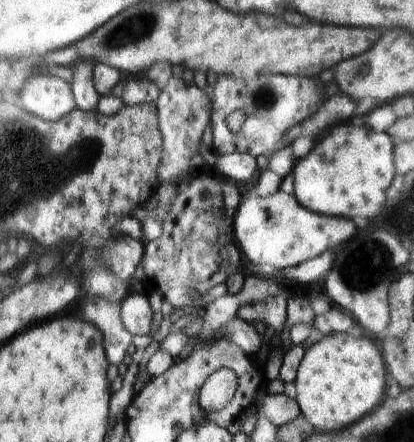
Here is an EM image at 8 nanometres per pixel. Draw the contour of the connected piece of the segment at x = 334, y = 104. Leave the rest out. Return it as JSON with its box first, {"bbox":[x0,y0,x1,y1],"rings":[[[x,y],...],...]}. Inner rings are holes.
{"bbox":[302,92,359,137],"rings":[[[336,92],[326,103],[322,103],[314,113],[314,121],[308,119],[302,123],[302,135],[316,137],[322,129],[336,125],[336,121],[350,119],[356,113],[359,101],[350,99],[348,95],[342,92]],[[314,123],[314,125],[312,125]]]}

